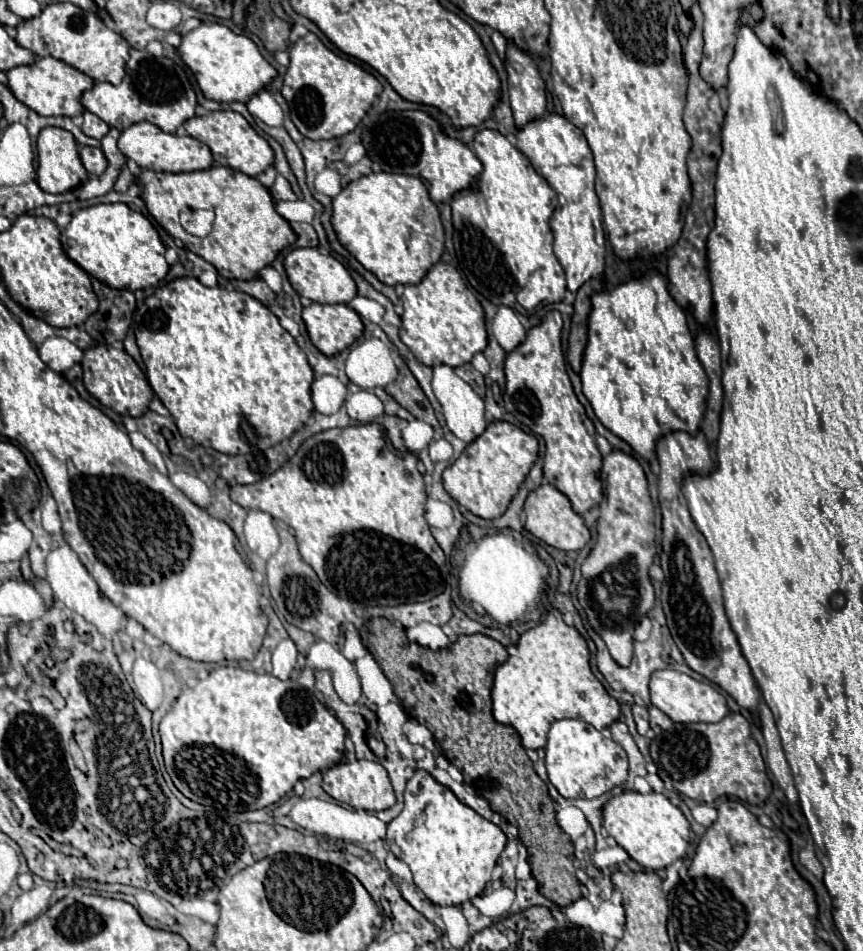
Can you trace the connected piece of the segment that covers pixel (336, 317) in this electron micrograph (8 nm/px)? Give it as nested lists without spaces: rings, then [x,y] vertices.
[[[312,303],[302,313],[314,347],[332,357],[362,337],[364,323],[350,305]]]

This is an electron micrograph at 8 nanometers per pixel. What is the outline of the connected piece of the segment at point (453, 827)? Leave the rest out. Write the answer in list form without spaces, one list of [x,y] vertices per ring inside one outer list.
[[[418,769],[412,775],[412,779],[406,783],[404,799],[406,799],[406,803],[404,803],[402,813],[388,823],[386,843],[388,843],[390,851],[410,867],[410,871],[414,873],[416,887],[434,905],[442,905],[442,907],[444,905],[462,905],[462,903],[478,897],[484,891],[486,883],[490,881],[494,865],[506,847],[506,835],[502,833],[502,829],[498,825],[494,825],[492,821],[484,819],[482,815],[478,815],[468,805],[460,803],[458,797],[450,789],[446,789],[444,785],[434,781],[434,777],[430,777],[430,773],[426,773],[424,769]]]

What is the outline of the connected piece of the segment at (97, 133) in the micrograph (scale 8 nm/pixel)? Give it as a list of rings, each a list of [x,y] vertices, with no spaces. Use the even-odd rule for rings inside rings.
[[[84,113],[84,125],[82,125],[82,131],[88,135],[88,137],[94,137],[94,139],[102,139],[106,133],[108,133],[108,125],[100,119],[100,117],[96,117],[94,113]]]

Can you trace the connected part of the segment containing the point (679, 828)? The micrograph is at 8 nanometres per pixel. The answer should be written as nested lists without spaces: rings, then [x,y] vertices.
[[[624,791],[608,801],[604,807],[604,829],[616,839],[626,853],[646,869],[666,869],[682,859],[688,849],[690,823],[684,813],[660,793],[642,795],[638,791]]]

